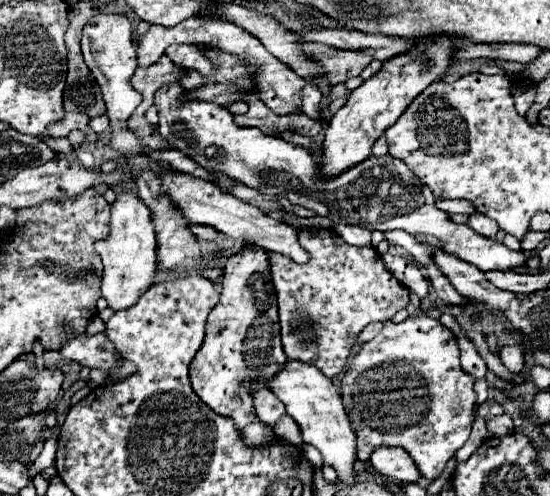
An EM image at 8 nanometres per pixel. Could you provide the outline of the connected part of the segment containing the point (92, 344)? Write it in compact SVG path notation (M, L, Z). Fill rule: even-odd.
M103 332L95 336L69 336L69 342L61 348L61 356L67 362L79 362L81 366L89 368L103 368L107 374L119 358Z

